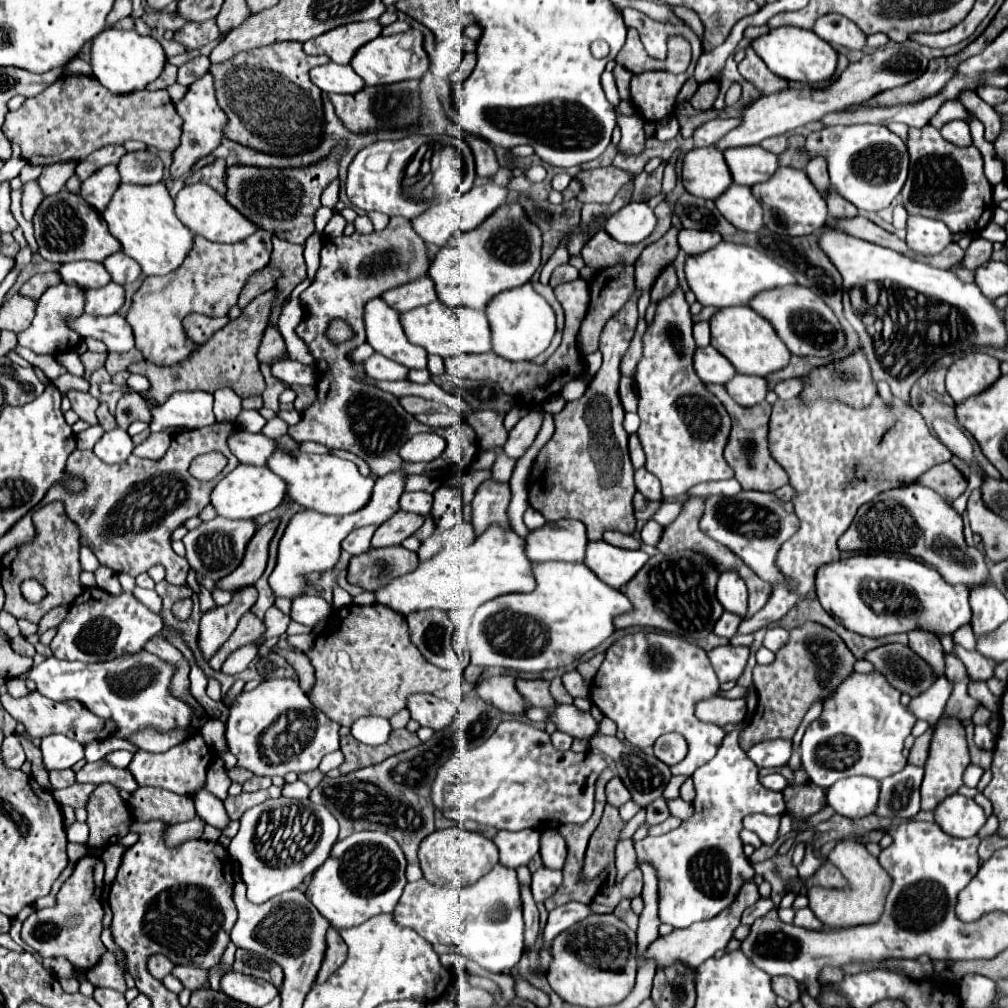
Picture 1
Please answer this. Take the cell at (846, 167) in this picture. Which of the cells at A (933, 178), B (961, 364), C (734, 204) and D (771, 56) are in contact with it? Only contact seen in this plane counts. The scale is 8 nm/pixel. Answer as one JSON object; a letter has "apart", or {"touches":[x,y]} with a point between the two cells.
{"A":{"touches":[908,166]},"B":"apart","C":"apart","D":"apart"}

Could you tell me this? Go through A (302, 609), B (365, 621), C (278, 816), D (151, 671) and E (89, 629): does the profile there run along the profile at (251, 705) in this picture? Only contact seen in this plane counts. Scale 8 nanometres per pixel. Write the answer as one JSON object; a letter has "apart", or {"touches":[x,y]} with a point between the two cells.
{"A":"apart","B":{"touches":[321,710]},"C":"apart","D":"apart","E":"apart"}

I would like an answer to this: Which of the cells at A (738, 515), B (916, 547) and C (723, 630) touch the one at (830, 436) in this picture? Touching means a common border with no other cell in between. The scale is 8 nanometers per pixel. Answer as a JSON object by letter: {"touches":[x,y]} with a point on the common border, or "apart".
{"A":{"touches":[787,540]},"B":{"touches":[862,504]},"C":{"touches":[738,625]}}

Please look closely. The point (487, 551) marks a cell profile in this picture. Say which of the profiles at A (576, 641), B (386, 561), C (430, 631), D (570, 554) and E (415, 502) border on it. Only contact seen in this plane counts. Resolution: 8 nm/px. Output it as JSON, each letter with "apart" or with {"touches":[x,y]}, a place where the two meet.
{"A":{"touches":[515,592]},"B":{"touches":[396,577]},"C":{"touches":[416,610]},"D":{"touches":[525,552]},"E":"apart"}

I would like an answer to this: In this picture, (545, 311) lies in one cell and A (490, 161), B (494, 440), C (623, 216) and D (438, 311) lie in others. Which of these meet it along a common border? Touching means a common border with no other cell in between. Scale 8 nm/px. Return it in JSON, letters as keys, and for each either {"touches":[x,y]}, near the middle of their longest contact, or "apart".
{"A":"apart","B":"apart","C":"apart","D":{"touches":[489,327]}}

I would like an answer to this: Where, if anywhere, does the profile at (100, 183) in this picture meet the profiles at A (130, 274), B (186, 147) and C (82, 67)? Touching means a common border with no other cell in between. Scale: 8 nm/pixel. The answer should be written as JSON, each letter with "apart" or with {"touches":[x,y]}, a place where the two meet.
{"A":"apart","B":"apart","C":"apart"}

